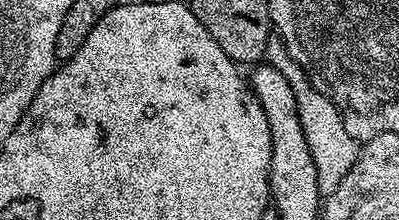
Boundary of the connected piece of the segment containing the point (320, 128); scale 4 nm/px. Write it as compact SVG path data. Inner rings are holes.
M279 38L269 39L266 59L271 66L279 69L286 81L290 81L290 89L294 89L298 101L298 119L302 121L302 133L306 133L306 145L310 145L310 153L314 157L314 169L318 169L318 185L321 192L338 189L342 177L346 177L346 173L350 173L354 165L358 154L358 140L346 133L340 110L309 83L307 75L289 57Z

